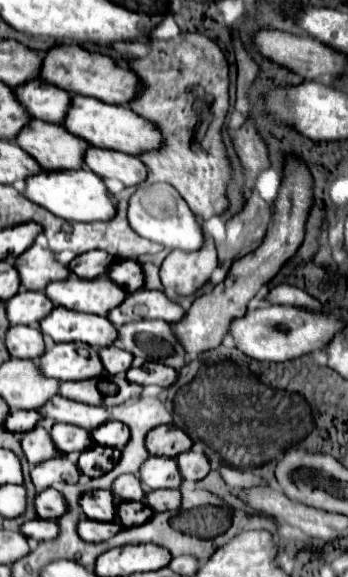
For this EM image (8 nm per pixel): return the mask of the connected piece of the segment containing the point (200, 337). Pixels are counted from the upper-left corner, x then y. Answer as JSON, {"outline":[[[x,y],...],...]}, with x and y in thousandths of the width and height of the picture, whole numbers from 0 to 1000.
{"outline":[[[828,274],[822,305],[816,305],[805,333],[787,347],[782,395],[770,399],[753,426],[736,430],[724,440],[707,440],[690,451],[672,451],[644,489],[621,492],[609,506],[569,513],[552,523],[552,534],[534,541],[534,548],[517,558],[494,562],[494,575],[500,575],[506,589],[523,596],[523,603],[534,603],[534,610],[580,614],[592,607],[615,607],[632,600],[638,586],[655,575],[661,555],[707,544],[713,523],[753,503],[753,496],[764,496],[787,482],[787,475],[810,464],[810,458],[833,444],[845,444],[845,437],[856,433],[856,426],[874,412],[874,388],[879,388],[879,374],[885,374],[891,360],[897,360],[891,298],[868,281]]]}

